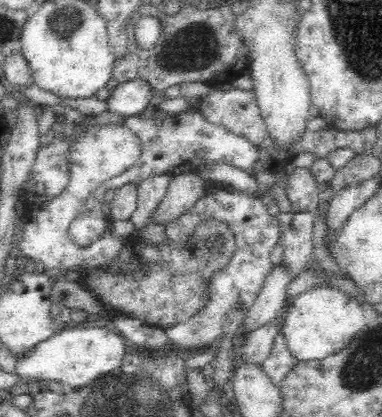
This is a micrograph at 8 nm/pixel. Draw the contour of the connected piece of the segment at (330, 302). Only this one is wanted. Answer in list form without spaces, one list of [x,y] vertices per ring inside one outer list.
[[[314,286],[294,297],[291,303],[284,312],[280,333],[297,362],[324,360],[340,353],[366,325],[363,305],[338,288]]]

